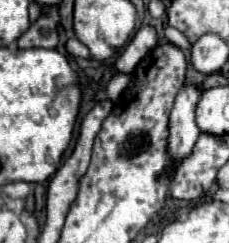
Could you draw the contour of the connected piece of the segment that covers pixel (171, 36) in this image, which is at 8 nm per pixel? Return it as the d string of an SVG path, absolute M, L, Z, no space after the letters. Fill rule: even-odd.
M167 26L165 28L165 38L168 42L171 42L171 44L175 44L175 46L179 46L179 48L189 48L189 42L187 42L187 38L181 34L176 28L173 28L172 26Z

